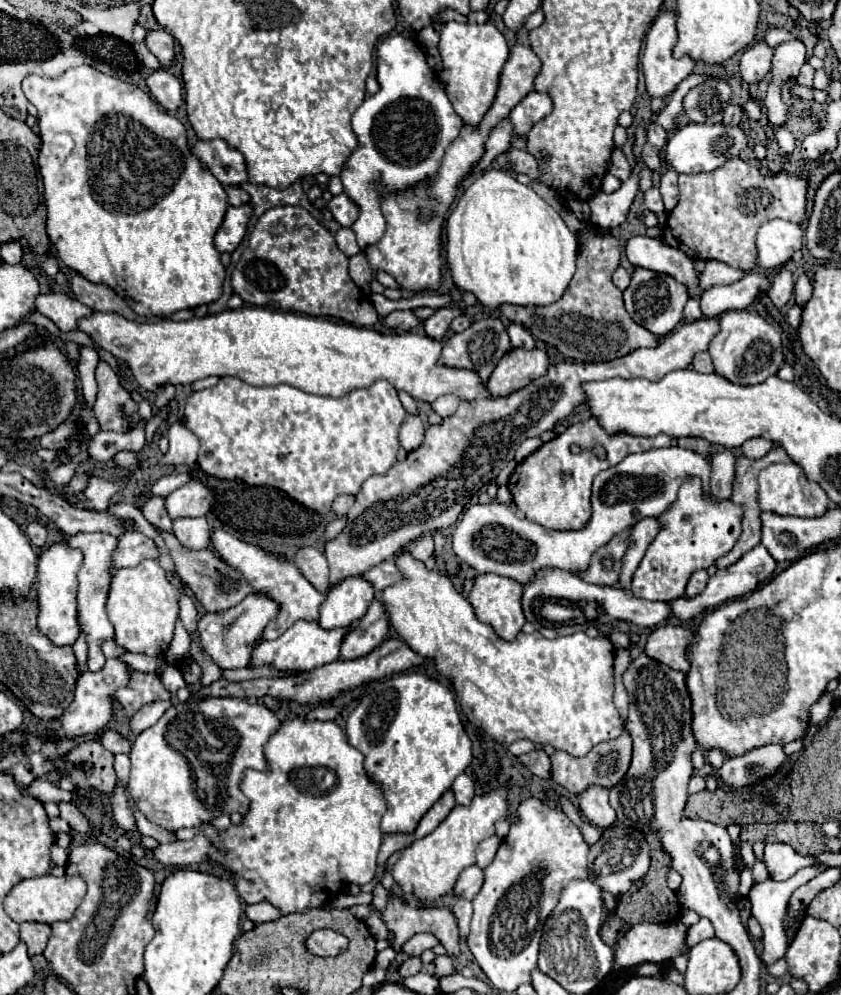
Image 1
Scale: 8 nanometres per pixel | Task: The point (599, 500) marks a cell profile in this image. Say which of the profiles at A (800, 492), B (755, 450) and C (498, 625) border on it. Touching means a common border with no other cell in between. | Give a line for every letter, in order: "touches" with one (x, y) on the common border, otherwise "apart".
A: apart
B: apart
C: touches (501, 575)

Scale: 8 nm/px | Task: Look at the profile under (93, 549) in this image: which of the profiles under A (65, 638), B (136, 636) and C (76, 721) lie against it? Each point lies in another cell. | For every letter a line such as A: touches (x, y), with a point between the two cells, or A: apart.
A: touches (77, 579)
B: touches (105, 608)
C: touches (100, 669)

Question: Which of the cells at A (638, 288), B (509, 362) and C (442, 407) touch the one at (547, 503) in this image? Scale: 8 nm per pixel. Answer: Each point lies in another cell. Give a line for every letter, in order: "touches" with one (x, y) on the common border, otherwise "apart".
A: apart
B: apart
C: apart

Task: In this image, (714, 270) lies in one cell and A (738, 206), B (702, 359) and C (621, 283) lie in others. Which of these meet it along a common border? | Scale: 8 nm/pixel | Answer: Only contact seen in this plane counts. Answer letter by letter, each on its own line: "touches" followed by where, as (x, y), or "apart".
A: touches (726, 264)
B: apart
C: apart

